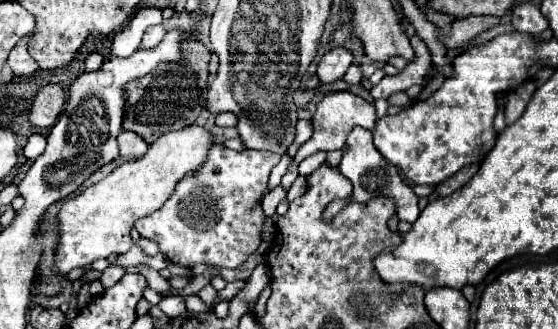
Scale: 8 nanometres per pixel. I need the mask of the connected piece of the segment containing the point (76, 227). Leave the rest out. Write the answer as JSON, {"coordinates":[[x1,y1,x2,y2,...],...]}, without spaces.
{"coordinates":[[199,125,165,133,159,141,149,145,143,157,119,165,103,181,87,187,73,199,67,199,59,211,61,239,55,259,57,271,69,273,75,267,87,267,97,259,107,259,111,253,127,253,133,247,129,235,133,223,139,217,157,211,171,197,175,185,207,161,213,145,215,135]]}

